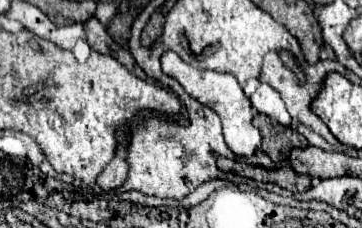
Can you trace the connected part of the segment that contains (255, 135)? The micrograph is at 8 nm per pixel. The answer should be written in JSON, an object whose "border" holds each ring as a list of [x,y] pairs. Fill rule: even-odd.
{"border":[[[165,51],[161,55],[161,69],[163,69],[165,75],[173,77],[175,81],[179,81],[189,97],[193,97],[199,103],[211,107],[221,117],[225,143],[237,157],[251,157],[257,151],[257,147],[261,145],[261,135],[259,135],[259,129],[253,127],[253,123],[251,123],[251,119],[253,119],[251,101],[243,93],[243,89],[239,87],[239,83],[237,83],[237,79],[233,75],[197,69],[197,67],[185,63],[175,51]]]}

